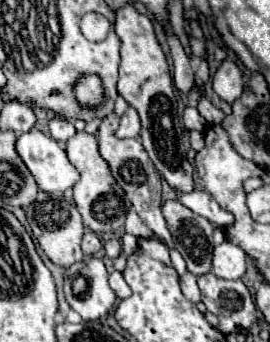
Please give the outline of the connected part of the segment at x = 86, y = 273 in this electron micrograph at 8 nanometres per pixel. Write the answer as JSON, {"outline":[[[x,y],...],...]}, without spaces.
{"outline":[[[88,258],[80,274],[88,280],[88,290],[80,296],[72,294],[72,282],[66,280],[64,290],[66,290],[66,300],[72,310],[76,310],[84,322],[94,322],[104,316],[114,308],[116,304],[116,294],[108,286],[108,272],[106,266],[100,258]]]}

